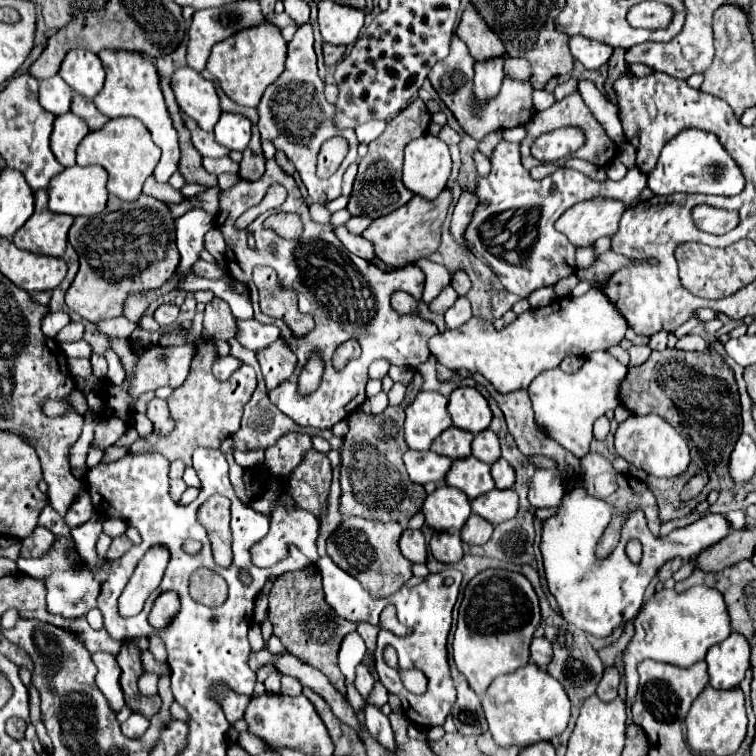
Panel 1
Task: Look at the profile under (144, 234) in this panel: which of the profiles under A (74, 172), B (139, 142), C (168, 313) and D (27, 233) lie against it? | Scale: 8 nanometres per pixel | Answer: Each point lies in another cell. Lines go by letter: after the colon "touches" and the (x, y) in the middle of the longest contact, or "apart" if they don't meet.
A: touches (96, 214)
B: touches (123, 199)
C: apart
D: touches (68, 230)

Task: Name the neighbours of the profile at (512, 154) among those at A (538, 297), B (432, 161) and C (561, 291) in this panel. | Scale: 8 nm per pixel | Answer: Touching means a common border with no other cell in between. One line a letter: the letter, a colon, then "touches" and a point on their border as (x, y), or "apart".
A: touches (538, 287)
B: apart
C: touches (562, 278)

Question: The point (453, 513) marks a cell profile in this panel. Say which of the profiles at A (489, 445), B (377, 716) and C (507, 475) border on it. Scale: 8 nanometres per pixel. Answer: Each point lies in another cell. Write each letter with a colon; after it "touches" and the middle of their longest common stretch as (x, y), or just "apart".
A: apart
B: apart
C: apart

